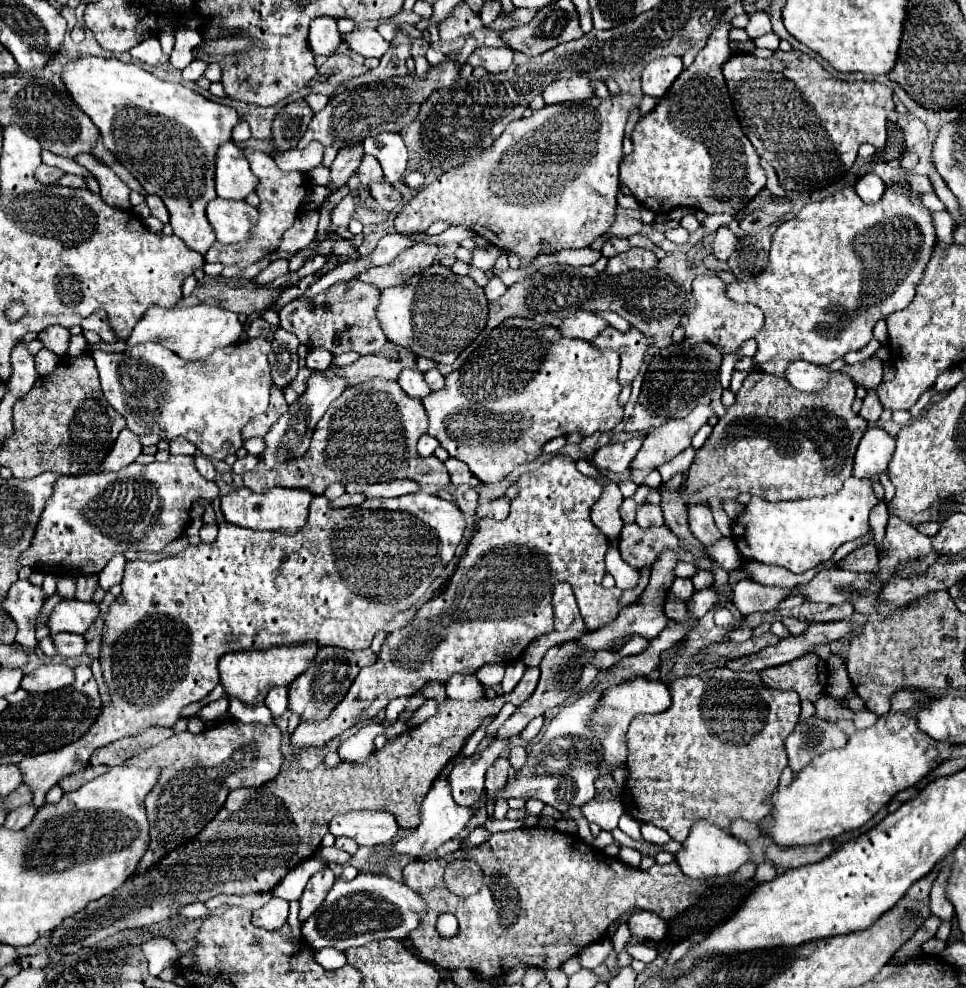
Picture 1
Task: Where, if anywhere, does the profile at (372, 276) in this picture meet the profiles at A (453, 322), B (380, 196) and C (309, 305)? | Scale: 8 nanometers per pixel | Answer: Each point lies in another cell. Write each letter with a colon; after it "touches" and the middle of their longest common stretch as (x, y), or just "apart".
A: touches (407, 280)
B: apart
C: touches (367, 283)

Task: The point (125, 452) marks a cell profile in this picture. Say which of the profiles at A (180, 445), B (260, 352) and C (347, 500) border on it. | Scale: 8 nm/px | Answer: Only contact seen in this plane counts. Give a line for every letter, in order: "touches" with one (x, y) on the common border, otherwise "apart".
A: apart
B: touches (132, 431)
C: apart

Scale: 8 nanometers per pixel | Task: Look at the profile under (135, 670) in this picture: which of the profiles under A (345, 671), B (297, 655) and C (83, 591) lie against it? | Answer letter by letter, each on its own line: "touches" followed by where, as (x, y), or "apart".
A: touches (344, 648)
B: touches (260, 649)
C: apart

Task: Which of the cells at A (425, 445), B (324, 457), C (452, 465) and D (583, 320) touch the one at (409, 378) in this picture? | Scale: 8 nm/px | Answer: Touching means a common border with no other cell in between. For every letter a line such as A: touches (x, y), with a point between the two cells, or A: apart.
A: apart
B: touches (405, 391)
C: apart
D: apart

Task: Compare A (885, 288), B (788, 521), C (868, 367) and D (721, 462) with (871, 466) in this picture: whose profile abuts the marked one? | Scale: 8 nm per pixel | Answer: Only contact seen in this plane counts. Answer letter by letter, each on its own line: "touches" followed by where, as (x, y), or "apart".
A: apart
B: touches (862, 478)
C: apart
D: touches (856, 449)

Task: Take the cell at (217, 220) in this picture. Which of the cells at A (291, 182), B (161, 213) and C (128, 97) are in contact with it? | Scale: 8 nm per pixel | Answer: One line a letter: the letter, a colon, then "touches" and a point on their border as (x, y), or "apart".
A: touches (249, 234)
B: apart
C: touches (209, 221)

